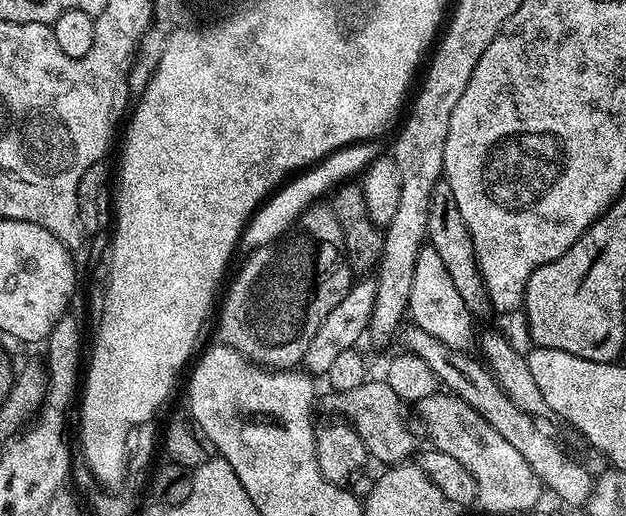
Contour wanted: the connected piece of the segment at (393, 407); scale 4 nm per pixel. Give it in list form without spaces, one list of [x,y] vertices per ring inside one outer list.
[[[366,379],[359,383],[359,387],[351,387],[351,391],[333,391],[328,395],[330,397],[325,401],[326,407],[353,426],[359,439],[363,439],[365,452],[372,460],[374,457],[375,460],[382,461],[382,466],[392,467],[408,462],[418,452],[417,437],[405,418],[406,406],[384,379]]]

